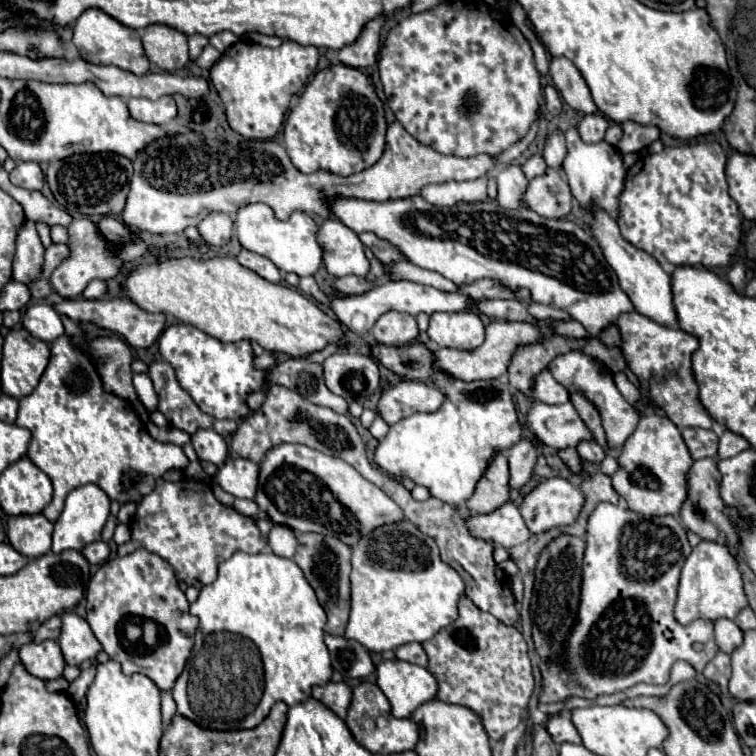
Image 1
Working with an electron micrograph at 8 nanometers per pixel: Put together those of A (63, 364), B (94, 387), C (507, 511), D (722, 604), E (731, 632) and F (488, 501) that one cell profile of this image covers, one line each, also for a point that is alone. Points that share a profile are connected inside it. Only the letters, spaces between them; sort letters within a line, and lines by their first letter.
A B
C
D
E
F

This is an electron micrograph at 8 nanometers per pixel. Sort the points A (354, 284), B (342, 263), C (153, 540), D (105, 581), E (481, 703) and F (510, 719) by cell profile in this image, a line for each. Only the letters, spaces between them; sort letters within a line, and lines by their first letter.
A
B
C
D
E F

